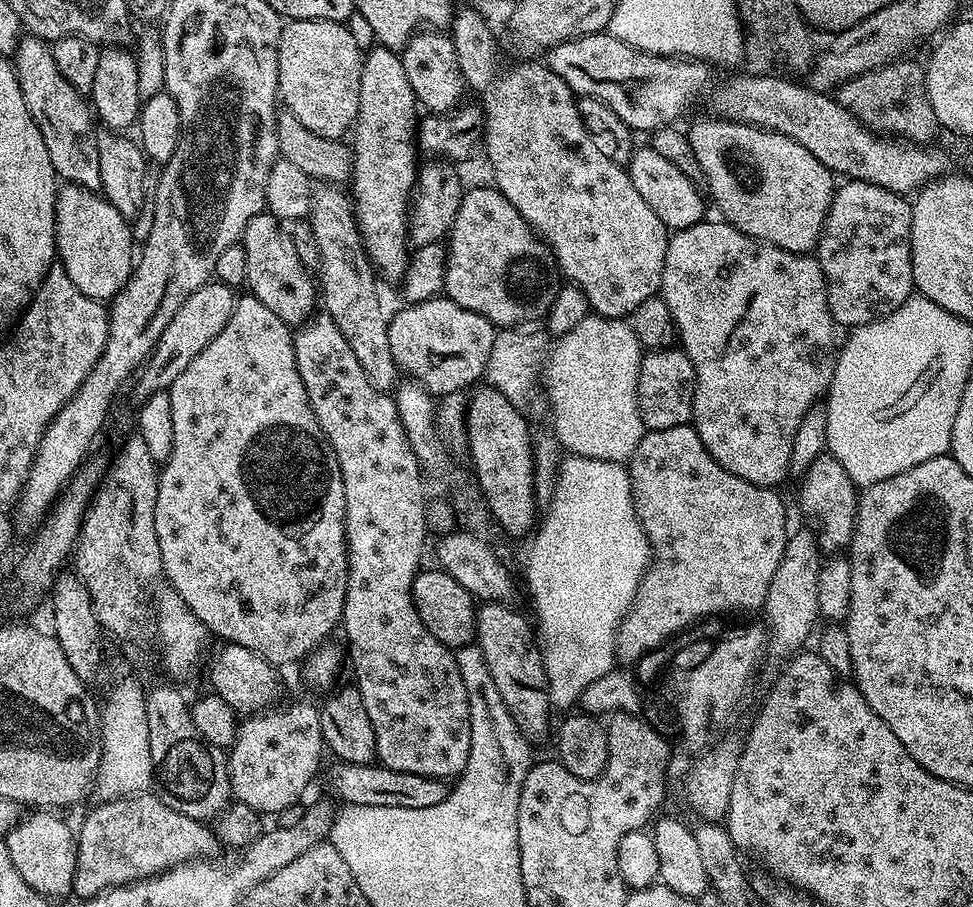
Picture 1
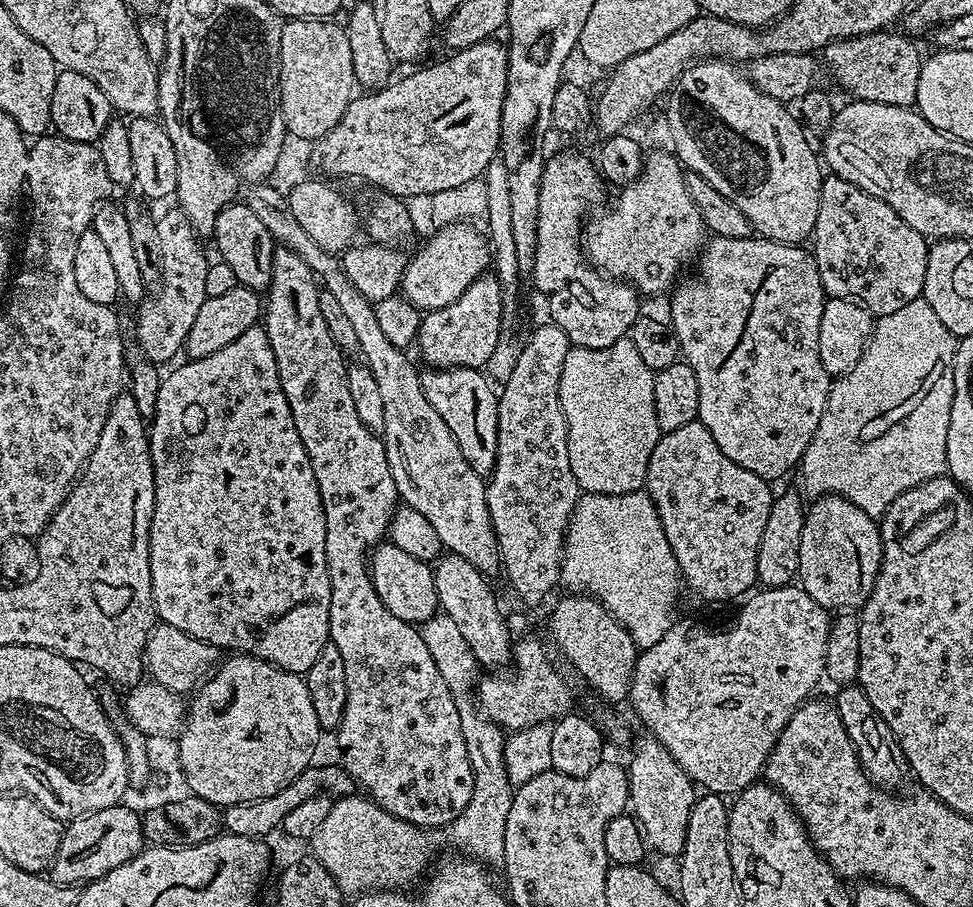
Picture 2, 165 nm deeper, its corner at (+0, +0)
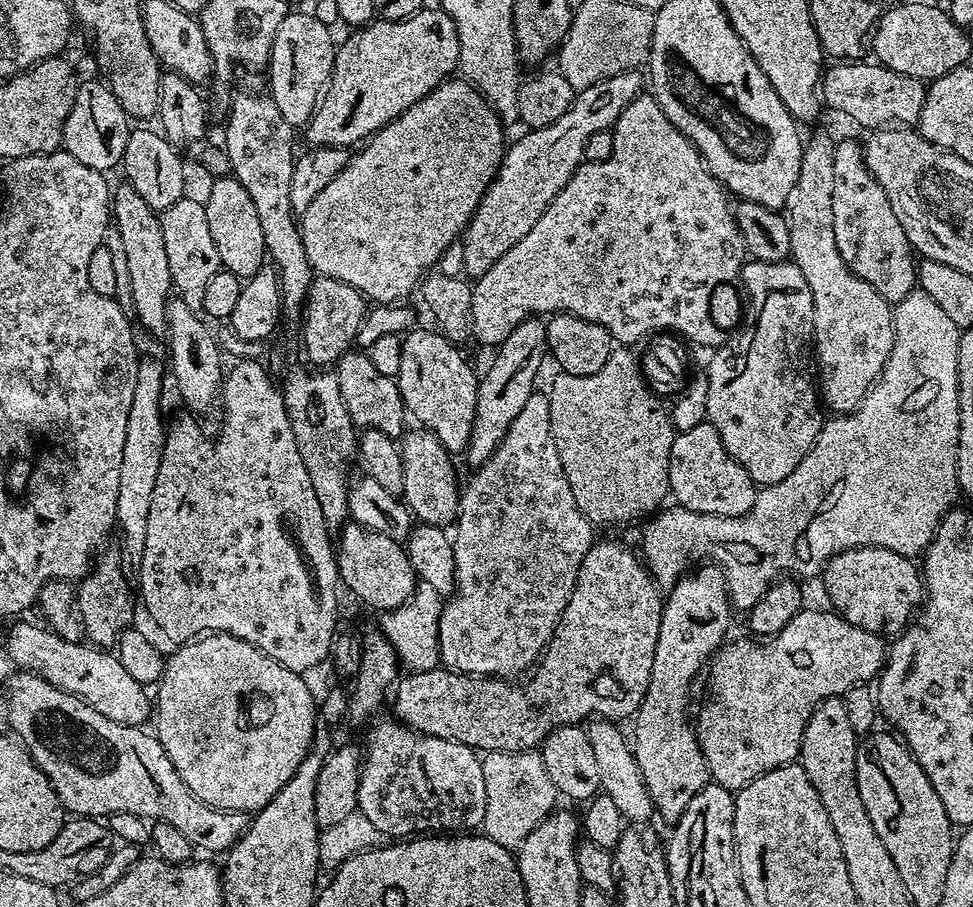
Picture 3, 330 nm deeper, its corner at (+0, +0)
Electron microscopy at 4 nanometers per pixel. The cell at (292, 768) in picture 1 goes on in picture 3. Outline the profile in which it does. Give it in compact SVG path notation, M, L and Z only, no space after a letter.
M214 632L181 643L177 648L180 649L172 657L170 655L167 657L166 663L163 665L163 672L154 688L156 691L156 696L154 692L154 720L156 716L154 735L166 750L168 760L174 766L174 770L178 770L182 782L186 782L186 786L195 796L202 798L202 802L206 802L211 808L221 808L227 812L255 814L267 806L270 798L274 798L274 794L278 794L278 790L282 790L282 786L286 786L286 782L290 782L290 778L294 776L298 766L310 755L312 741L318 731L318 725L316 725L317 701L316 704L312 701L312 692L308 689L308 684L304 681L305 677L301 673L291 672L289 668L282 666L277 660L270 658L265 652L237 636L231 636L225 632Z

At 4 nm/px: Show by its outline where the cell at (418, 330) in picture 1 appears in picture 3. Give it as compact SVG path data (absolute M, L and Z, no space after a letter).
M651 94L637 96L634 102L630 102L630 106L626 106L626 110L622 110L622 114L616 119L612 137L614 146L610 158L602 162L590 160L581 164L570 178L570 182L566 182L566 186L562 186L560 193L550 202L542 218L538 218L538 222L530 226L530 234L526 234L522 242L514 242L514 246L510 246L510 250L506 250L506 254L502 254L502 258L498 258L494 266L486 270L486 274L475 277L472 284L470 332L482 343L499 346L506 338L506 334L510 334L510 330L518 326L518 322L527 320L530 316L545 314L544 312L548 312L547 314L569 312L575 316L581 316L584 320L590 320L602 326L612 335L613 341L624 346L635 345L653 332L671 330L689 341L692 339L696 344L705 344L708 350L715 350L727 342L730 334L741 327L746 311L746 296L742 291L746 249L742 234L736 225L733 201L724 185L716 180L704 159L700 157L700 151L688 141L686 134L678 131L674 122L666 118L666 114L662 112L662 106L658 106L656 97Z

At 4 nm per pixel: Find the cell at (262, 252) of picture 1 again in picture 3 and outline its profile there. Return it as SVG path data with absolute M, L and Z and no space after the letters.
M217 176L211 181L208 188L208 200L203 201L206 210L206 222L210 222L210 235L214 238L214 246L218 250L221 269L225 272L233 272L238 277L247 278L260 271L266 264L266 253L264 251L264 239L262 238L262 226L258 223L258 210L250 194L246 194L246 186L238 182L235 176Z

